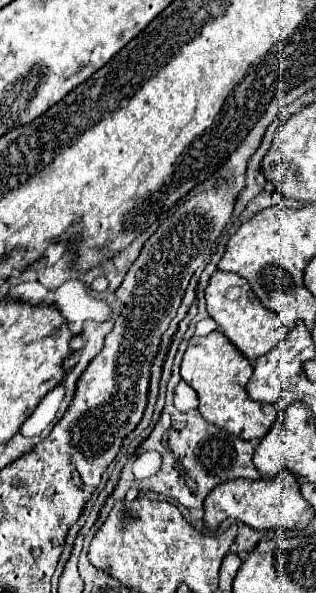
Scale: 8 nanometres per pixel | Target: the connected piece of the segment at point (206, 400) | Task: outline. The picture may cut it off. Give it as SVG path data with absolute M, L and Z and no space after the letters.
M214 330L208 336L194 336L188 342L188 350L184 352L180 366L182 380L186 380L200 398L200 414L210 424L228 430L230 434L242 440L260 440L268 434L272 424L278 418L278 410L272 404L254 402L246 394L246 382L250 380L252 366L250 360L244 358L236 346L220 332Z

